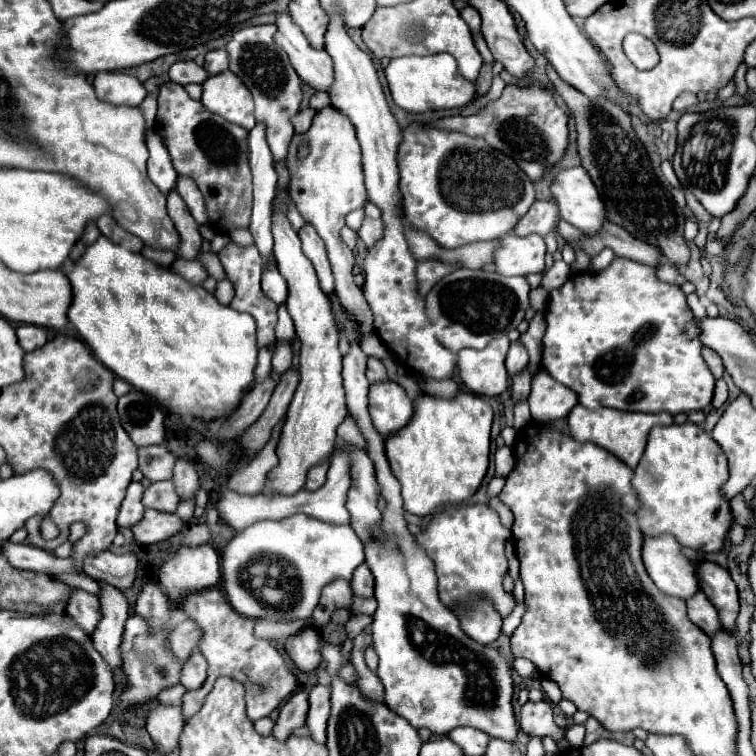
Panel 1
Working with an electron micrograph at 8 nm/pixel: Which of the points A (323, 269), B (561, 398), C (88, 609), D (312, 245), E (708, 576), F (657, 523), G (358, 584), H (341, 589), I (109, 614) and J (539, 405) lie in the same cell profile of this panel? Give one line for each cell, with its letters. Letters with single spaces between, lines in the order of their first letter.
A D
B J
C
E
F
G
H
I

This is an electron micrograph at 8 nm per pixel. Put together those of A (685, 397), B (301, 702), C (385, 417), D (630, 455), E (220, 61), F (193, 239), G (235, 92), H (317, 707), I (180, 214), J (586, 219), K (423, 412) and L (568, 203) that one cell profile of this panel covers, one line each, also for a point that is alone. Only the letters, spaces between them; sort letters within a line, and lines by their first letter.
A
B
C
D
E
F I
G
H
J L
K

